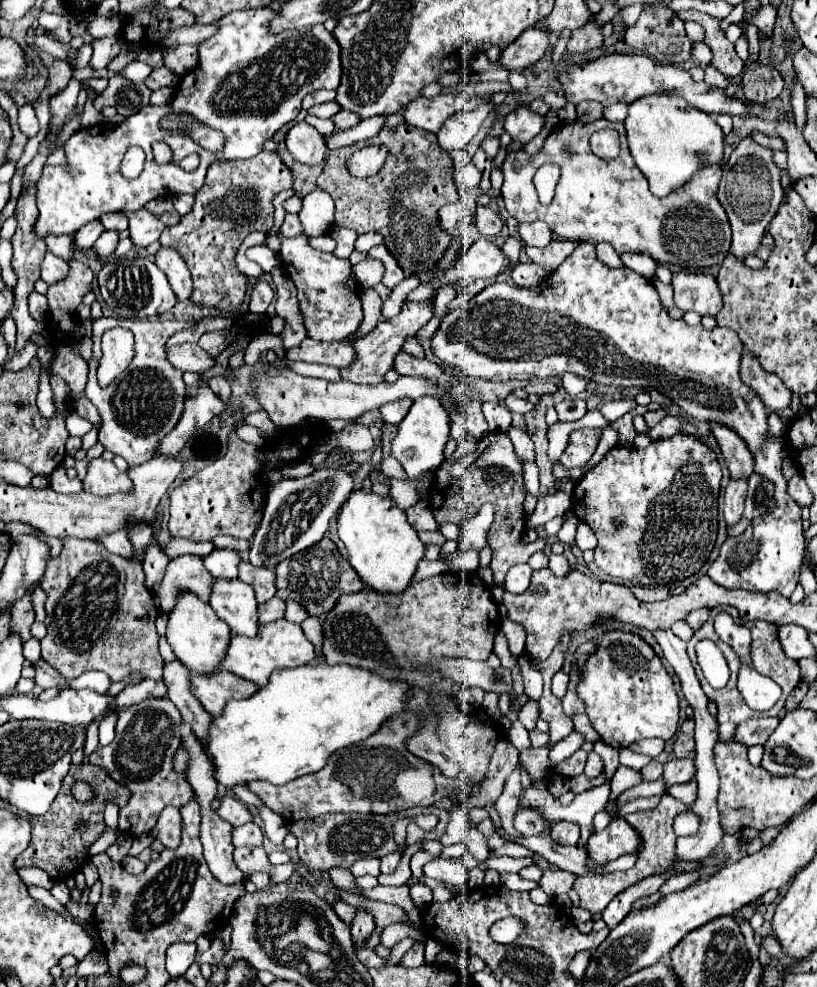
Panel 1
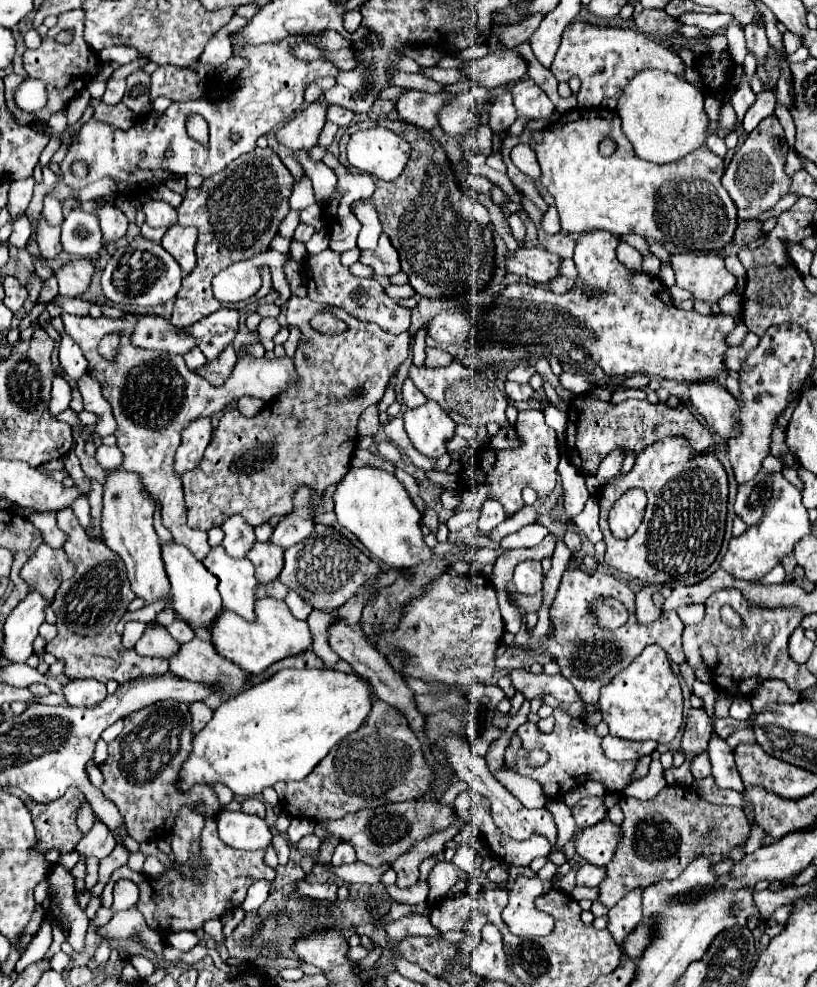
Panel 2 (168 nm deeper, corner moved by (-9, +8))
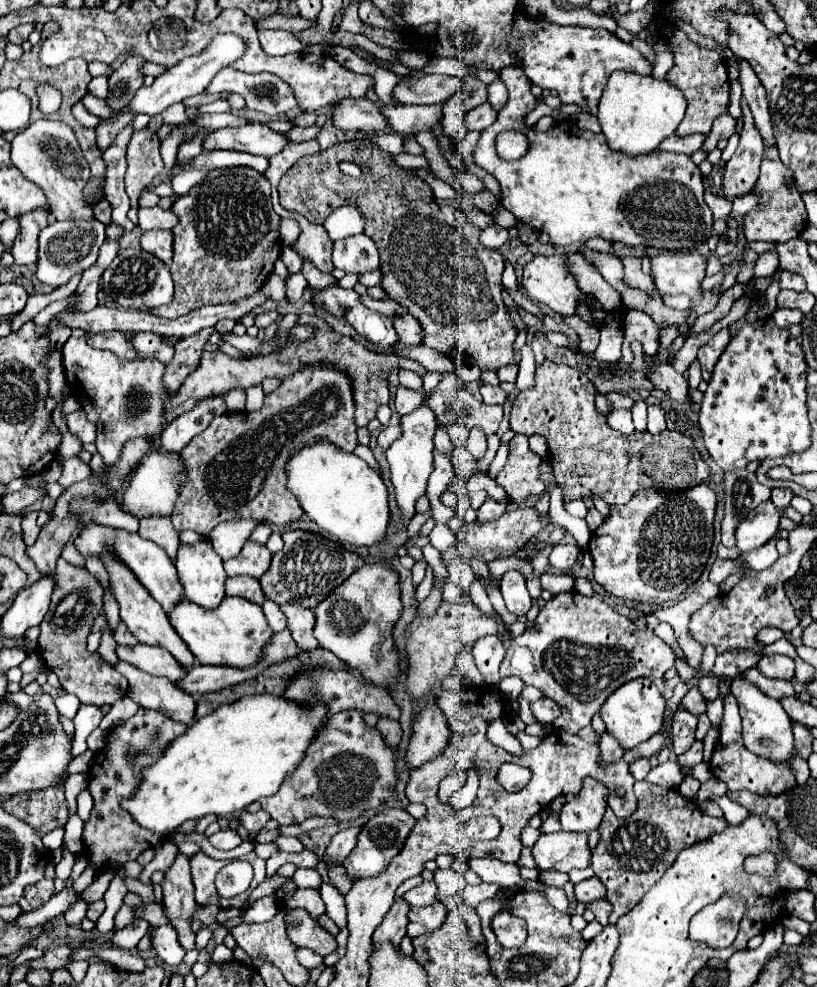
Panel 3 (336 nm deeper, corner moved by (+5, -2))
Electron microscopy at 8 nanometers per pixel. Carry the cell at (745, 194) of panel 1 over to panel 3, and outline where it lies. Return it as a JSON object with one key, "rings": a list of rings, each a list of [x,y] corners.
{"rings":[[[745,99],[743,107],[743,131],[735,155],[725,163],[723,169],[723,197],[733,201],[735,197],[749,195],[759,179],[759,167],[763,161],[763,139],[755,127],[753,115]]]}

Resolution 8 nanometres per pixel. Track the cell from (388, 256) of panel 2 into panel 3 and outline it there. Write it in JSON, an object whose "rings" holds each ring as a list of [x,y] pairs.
{"rings":[[[357,235],[345,241],[337,241],[333,251],[333,265],[337,269],[343,269],[345,273],[355,273],[355,275],[379,269],[379,253],[375,241],[369,239],[367,235]]]}

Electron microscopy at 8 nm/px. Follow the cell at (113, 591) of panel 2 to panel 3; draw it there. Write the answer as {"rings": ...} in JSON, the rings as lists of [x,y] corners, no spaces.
{"rings":[[[59,559],[53,599],[41,623],[39,639],[41,657],[45,665],[59,677],[61,687],[67,693],[79,697],[81,703],[91,703],[97,707],[113,705],[115,701],[125,697],[129,689],[129,681],[121,673],[117,673],[114,667],[104,662],[97,652],[90,653],[87,650],[87,637],[91,633],[93,621],[103,611],[103,595],[103,585],[87,569],[75,567],[65,559]]]}

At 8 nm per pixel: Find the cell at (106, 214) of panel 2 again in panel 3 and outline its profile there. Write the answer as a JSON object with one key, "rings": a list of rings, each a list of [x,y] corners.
{"rings":[[[41,119],[29,125],[27,129],[19,131],[15,139],[11,141],[11,161],[15,167],[21,169],[21,173],[37,183],[47,203],[51,205],[51,213],[55,219],[71,219],[71,221],[91,221],[93,217],[93,205],[89,205],[83,199],[83,187],[89,181],[89,165],[77,145],[77,139],[73,135],[73,129],[61,121]]]}

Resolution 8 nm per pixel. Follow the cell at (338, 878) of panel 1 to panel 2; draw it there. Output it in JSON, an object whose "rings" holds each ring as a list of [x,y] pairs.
{"rings":[[[341,841],[335,849],[335,853],[333,853],[331,863],[333,865],[343,865],[343,863],[353,863],[353,861],[355,861],[355,849],[349,843]]]}

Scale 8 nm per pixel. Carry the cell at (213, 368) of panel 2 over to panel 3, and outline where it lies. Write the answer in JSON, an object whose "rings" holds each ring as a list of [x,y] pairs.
{"rings":[[[215,327],[201,329],[197,335],[181,339],[175,345],[175,357],[165,371],[165,387],[177,391],[183,385],[183,381],[189,377],[189,373],[193,373],[199,367],[199,359],[205,351],[211,333],[215,333]]]}

